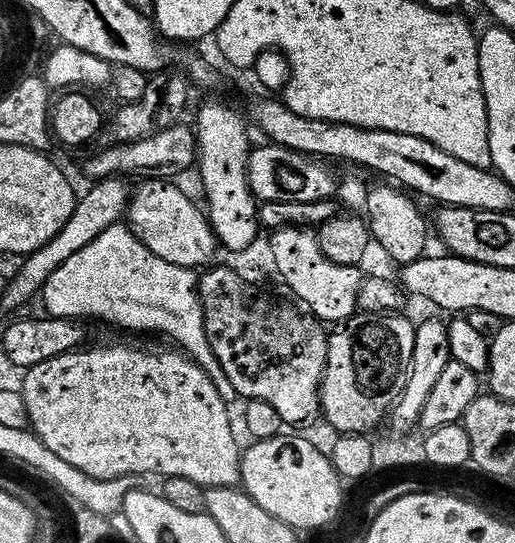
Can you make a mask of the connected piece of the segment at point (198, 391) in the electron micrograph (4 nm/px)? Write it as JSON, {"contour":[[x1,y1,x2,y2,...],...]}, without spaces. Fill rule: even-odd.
{"contour":[[117,342,114,346,89,346,86,345,84,348,78,348,75,350,68,350,63,352,59,356,55,356,51,360,43,360,39,364,28,367,26,372,26,379,23,381,23,388,21,390,21,396,23,398,23,404,26,405,26,416,28,418,28,425,31,427,34,434,37,435,39,440,43,440,43,444,47,444,47,448,51,448,51,452,55,452,55,456,59,456,62,460,67,460,68,464,74,465,79,471,85,473,89,477,95,479,110,479,123,477,125,475,134,476,146,476,151,472,166,474,168,476,187,476,187,480,195,480,195,484,199,484,203,487,219,486,222,485,223,478,221,478,221,470,233,470,233,472,240,471,241,468,241,456,242,451,237,450,237,438,233,435,233,426,229,423,229,410,225,407,225,402,222,391,215,388,215,384,207,376,207,372,197,362,193,361,188,354,182,352,177,348,169,348,173,350,148,350,145,346,124,346,123,343]]}

